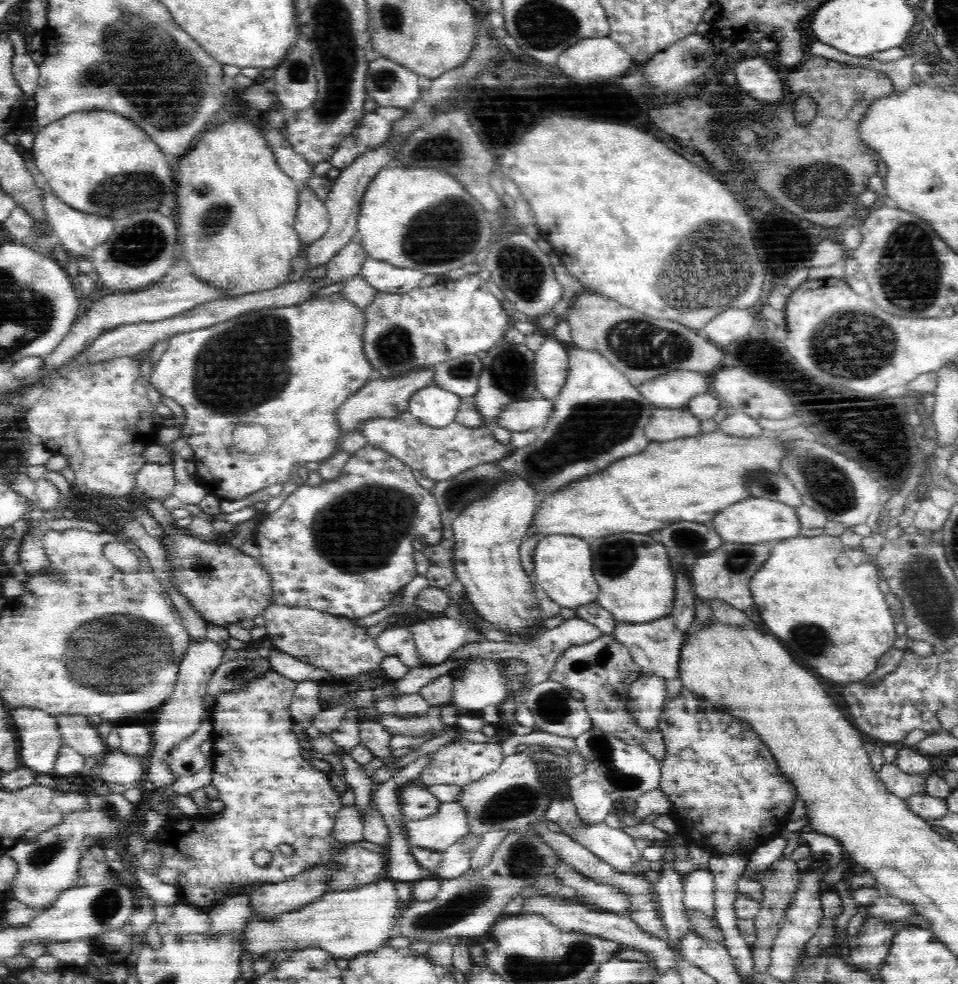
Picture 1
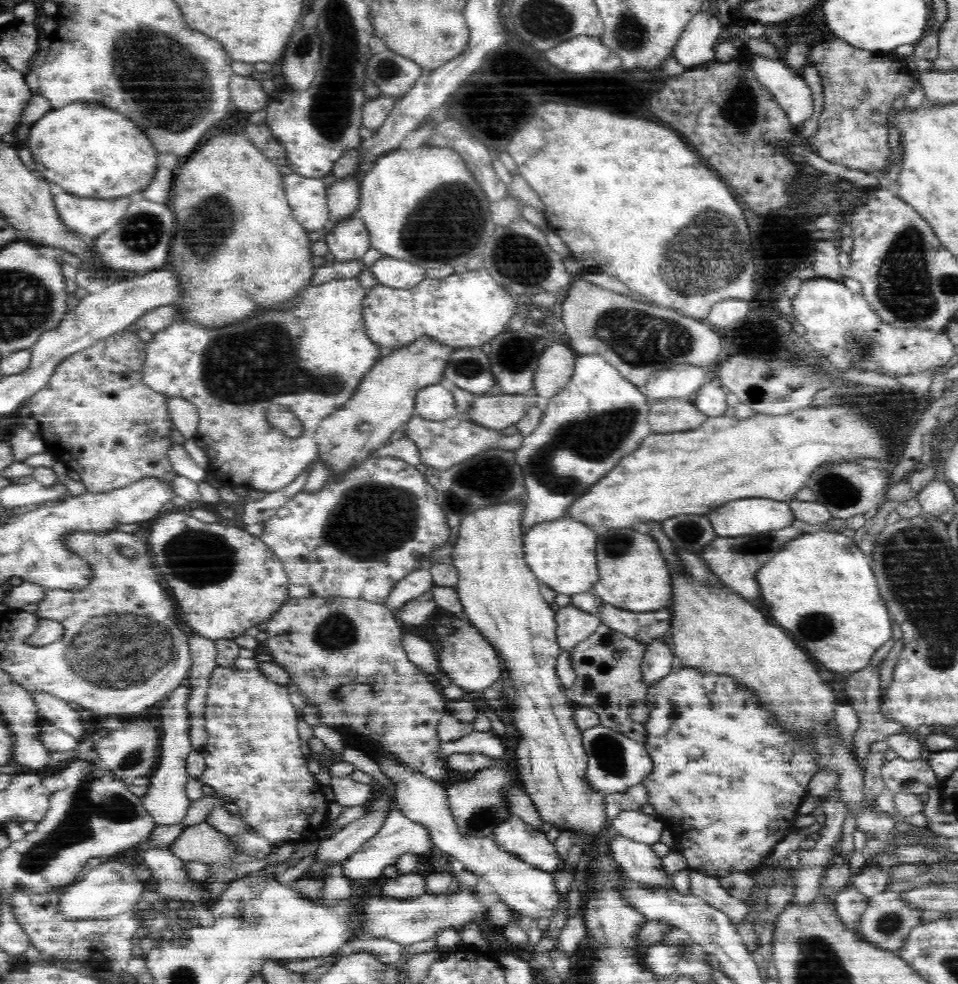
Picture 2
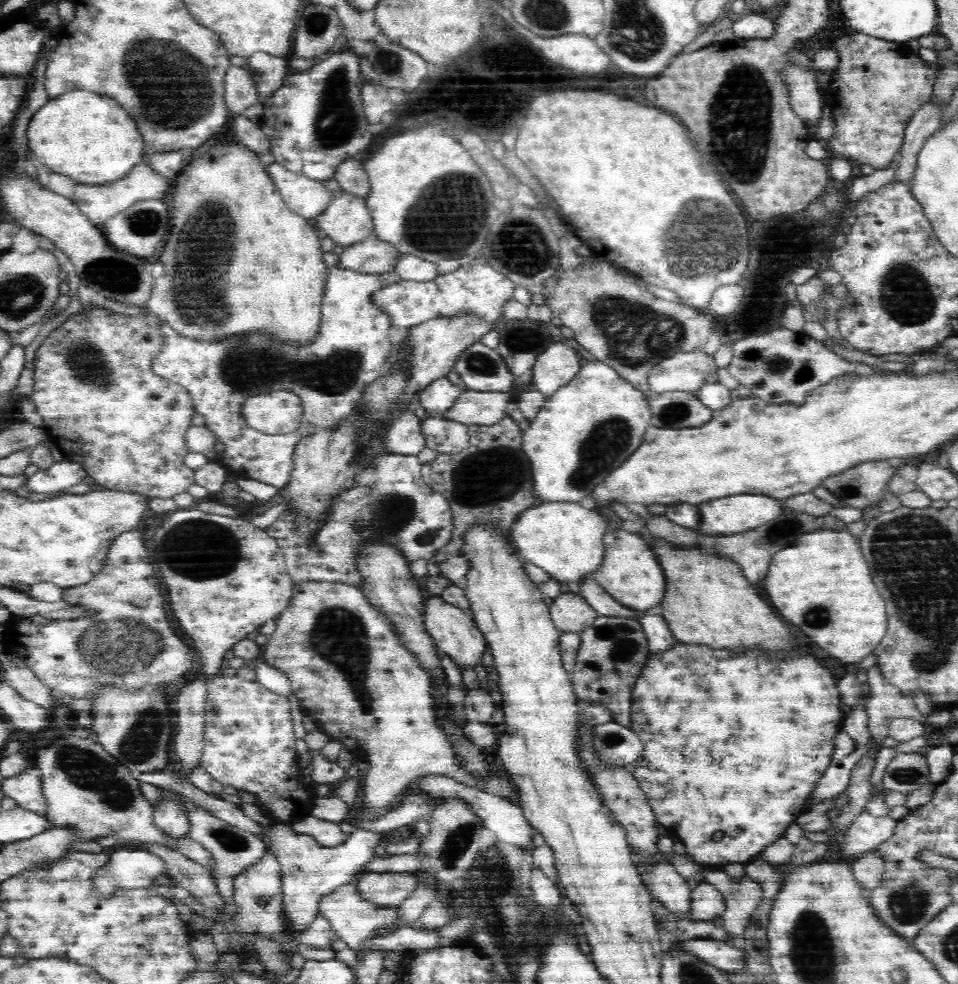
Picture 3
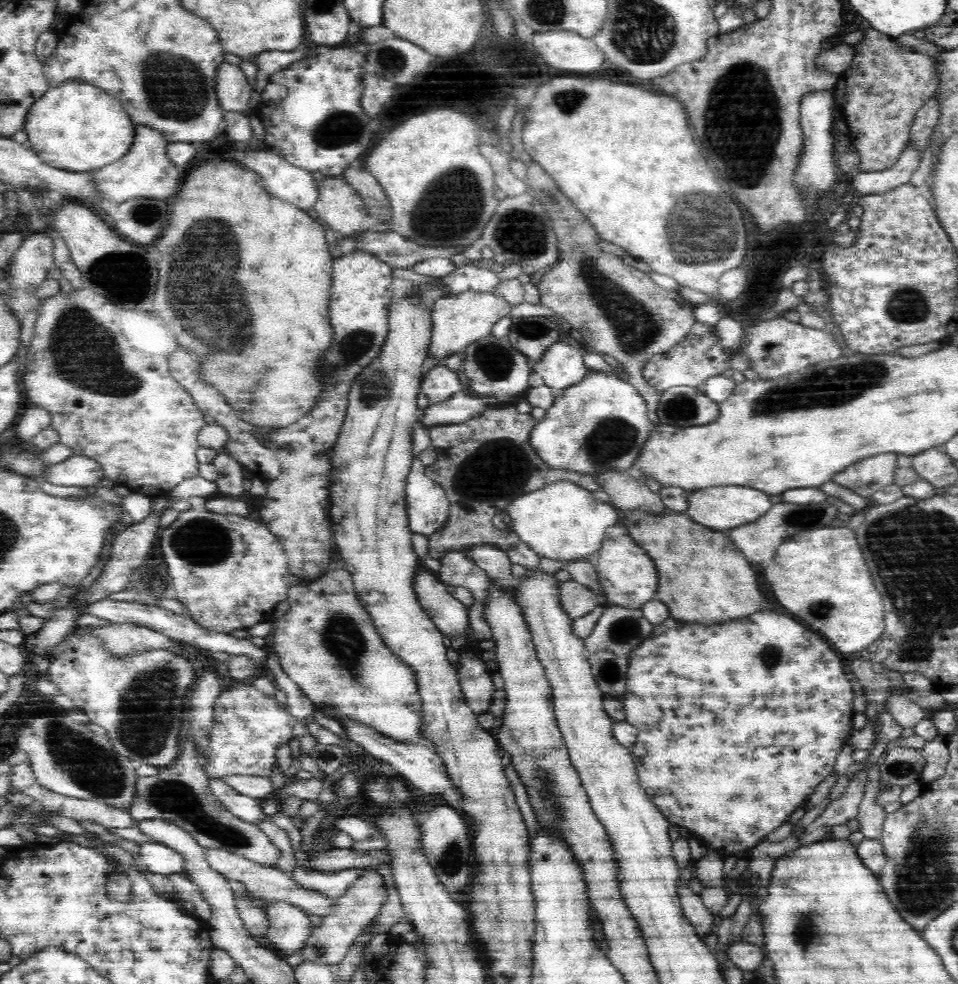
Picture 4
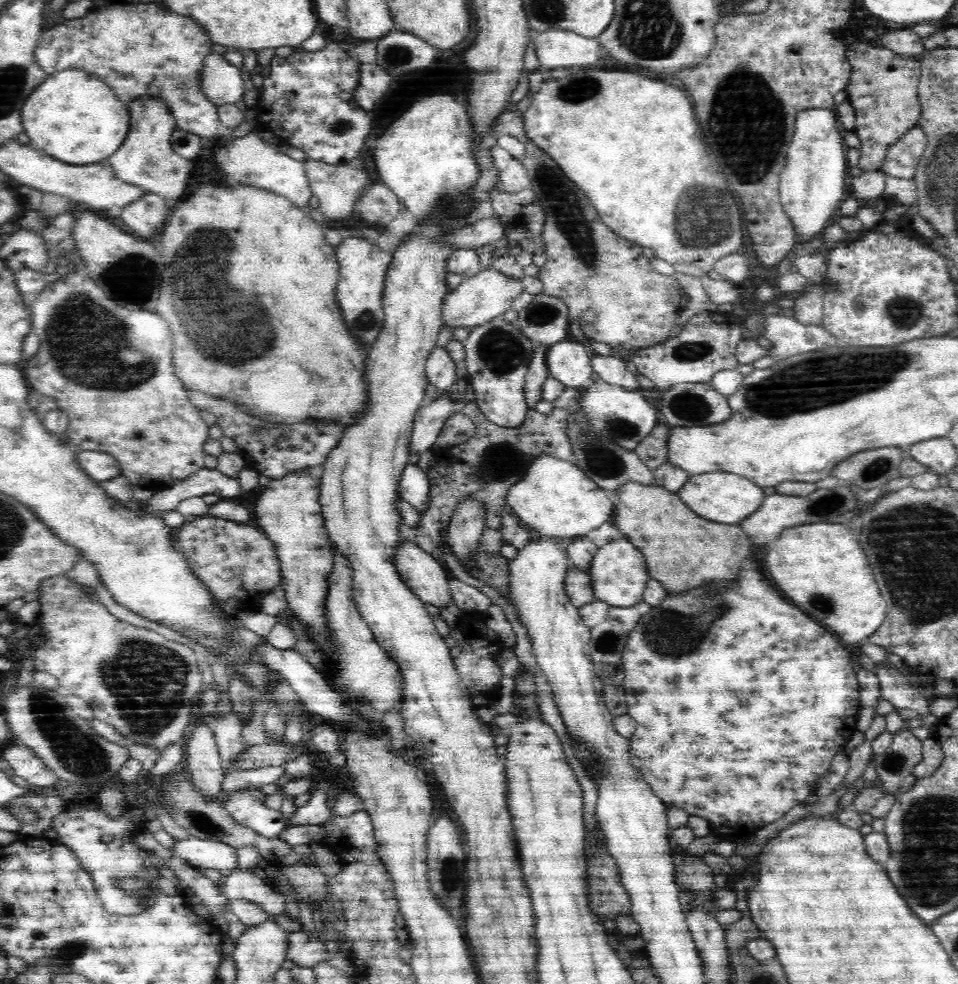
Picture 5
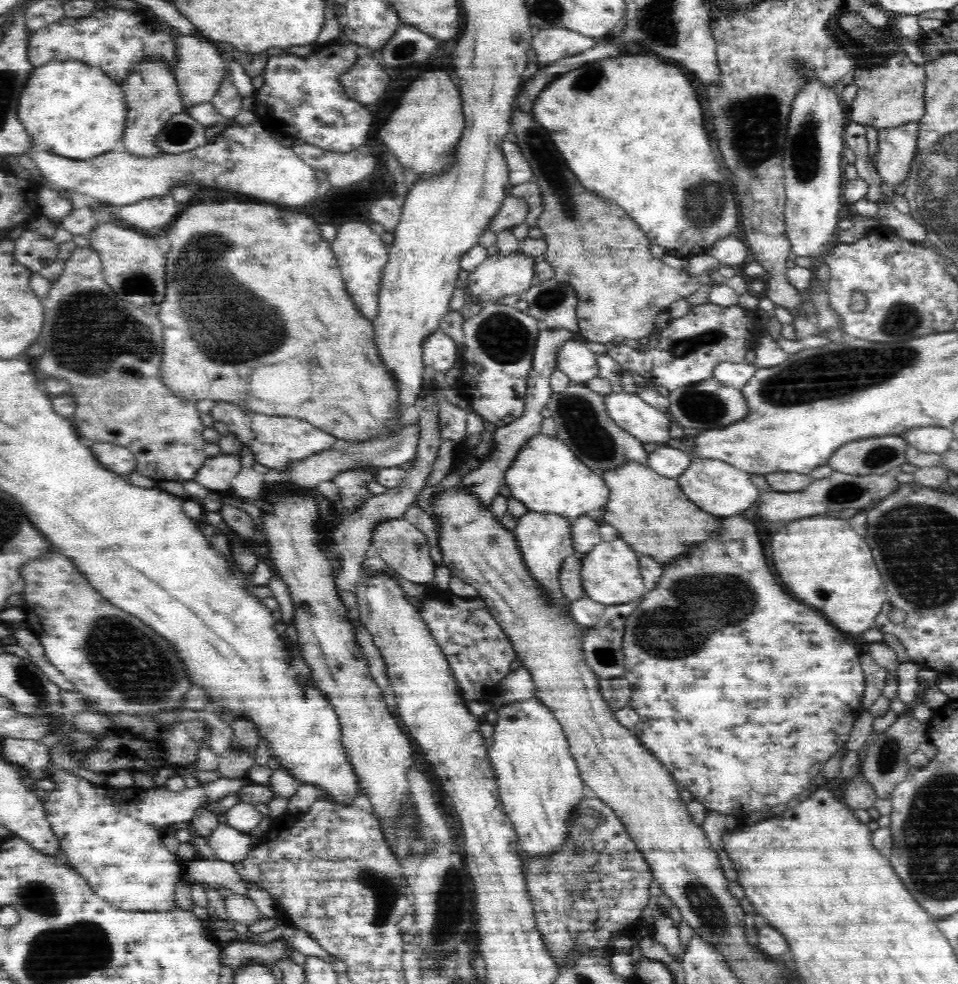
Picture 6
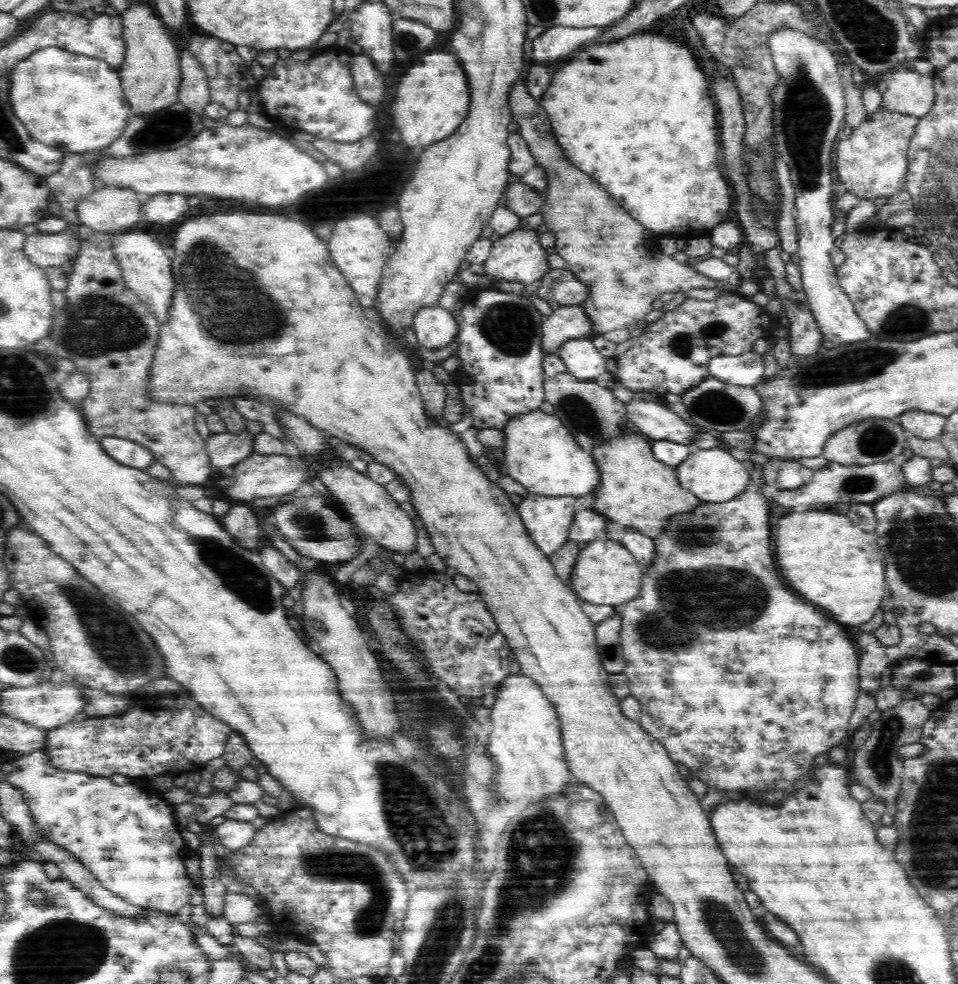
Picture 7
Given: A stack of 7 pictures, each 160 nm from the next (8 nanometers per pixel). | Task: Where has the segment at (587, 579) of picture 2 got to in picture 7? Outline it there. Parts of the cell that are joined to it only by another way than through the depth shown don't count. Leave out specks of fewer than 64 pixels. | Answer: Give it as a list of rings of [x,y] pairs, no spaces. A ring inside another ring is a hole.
[[[540,409],[517,413],[504,426],[504,460],[508,476],[538,496],[590,496],[600,484],[595,460],[572,438],[555,414]]]

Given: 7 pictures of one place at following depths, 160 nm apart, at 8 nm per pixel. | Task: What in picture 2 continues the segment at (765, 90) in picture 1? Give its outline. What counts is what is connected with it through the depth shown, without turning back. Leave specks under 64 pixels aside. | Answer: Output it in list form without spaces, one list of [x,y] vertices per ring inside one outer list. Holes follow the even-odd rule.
[[[756,55],[752,58],[752,72],[755,73],[756,81],[759,81],[760,85],[764,85],[764,89],[768,89],[768,93],[772,94],[776,103],[786,110],[792,124],[800,126],[812,116],[814,108],[812,92],[810,92],[809,86],[804,84],[802,76],[798,74],[800,70],[792,72],[792,68],[786,66],[782,60],[768,60],[768,58]]]

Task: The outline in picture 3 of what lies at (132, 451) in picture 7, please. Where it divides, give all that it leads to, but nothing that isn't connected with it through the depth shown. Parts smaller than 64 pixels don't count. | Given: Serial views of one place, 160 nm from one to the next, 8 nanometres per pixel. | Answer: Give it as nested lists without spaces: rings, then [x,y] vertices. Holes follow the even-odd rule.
[[[65,459],[39,469],[27,478],[25,485],[32,494],[64,492],[68,487],[80,483],[85,476],[87,471],[82,464]]]

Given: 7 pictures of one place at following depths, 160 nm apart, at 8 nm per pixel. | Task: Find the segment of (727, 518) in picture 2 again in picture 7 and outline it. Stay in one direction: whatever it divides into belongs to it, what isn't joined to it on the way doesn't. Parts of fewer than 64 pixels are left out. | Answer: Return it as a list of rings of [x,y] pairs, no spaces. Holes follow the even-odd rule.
[[[718,447],[711,449],[693,449],[688,458],[675,467],[682,488],[688,489],[701,501],[721,502],[740,496],[750,484],[750,473],[744,469],[742,461],[734,459],[728,451]]]

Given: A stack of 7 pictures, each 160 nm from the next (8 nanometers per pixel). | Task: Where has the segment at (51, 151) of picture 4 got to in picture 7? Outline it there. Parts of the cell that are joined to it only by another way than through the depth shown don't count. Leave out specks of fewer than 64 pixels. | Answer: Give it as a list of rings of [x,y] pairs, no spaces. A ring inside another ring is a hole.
[[[55,45],[40,48],[40,50],[33,52],[31,56],[26,57],[24,61],[21,61],[12,72],[10,72],[9,83],[12,84],[9,89],[9,97],[14,115],[19,118],[25,128],[28,128],[28,133],[31,137],[48,146],[58,148],[65,154],[70,152],[90,152],[92,150],[107,148],[107,146],[114,143],[124,133],[129,122],[129,117],[132,116],[130,104],[126,101],[126,96],[124,95],[124,91],[122,91],[119,71],[116,71],[116,69],[108,65],[108,62],[98,60],[95,57],[80,55],[80,53],[68,52],[67,49],[56,48]]]

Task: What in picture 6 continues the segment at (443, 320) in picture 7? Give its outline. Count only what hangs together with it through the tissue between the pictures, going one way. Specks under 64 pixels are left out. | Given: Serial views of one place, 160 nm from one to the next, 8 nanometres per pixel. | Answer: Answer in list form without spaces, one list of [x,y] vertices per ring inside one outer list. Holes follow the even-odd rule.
[[[436,330],[428,335],[423,345],[423,362],[438,372],[458,365],[457,345],[446,332]]]

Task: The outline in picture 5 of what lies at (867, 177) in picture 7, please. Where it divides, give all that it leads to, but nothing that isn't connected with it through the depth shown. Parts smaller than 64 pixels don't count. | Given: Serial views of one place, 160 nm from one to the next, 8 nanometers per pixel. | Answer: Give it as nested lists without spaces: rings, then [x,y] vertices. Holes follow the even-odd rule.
[[[918,126],[913,127],[888,148],[880,170],[894,178],[914,179],[916,166],[926,146],[926,133]]]

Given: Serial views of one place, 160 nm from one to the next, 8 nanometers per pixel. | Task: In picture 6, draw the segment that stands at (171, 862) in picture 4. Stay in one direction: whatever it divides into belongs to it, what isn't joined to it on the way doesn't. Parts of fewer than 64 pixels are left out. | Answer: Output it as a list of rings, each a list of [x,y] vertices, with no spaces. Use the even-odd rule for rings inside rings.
[[[219,825],[215,832],[210,833],[206,842],[216,860],[234,864],[244,860],[250,852],[252,843],[249,835],[248,832],[238,831],[227,825]]]

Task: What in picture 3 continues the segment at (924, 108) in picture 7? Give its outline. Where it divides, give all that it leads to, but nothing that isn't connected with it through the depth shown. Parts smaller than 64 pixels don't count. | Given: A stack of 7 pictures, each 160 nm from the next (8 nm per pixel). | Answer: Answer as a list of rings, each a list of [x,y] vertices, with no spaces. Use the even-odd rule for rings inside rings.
[[[860,32],[841,37],[831,48],[838,52],[840,61],[826,90],[826,105],[831,108],[836,121],[836,132],[830,140],[825,140],[823,145],[833,156],[852,160],[857,167],[860,164],[870,164],[875,169],[885,169],[892,164],[901,149],[911,116],[933,96],[934,80],[938,80],[940,76],[936,72],[936,66],[928,66],[926,62],[922,62],[914,51],[888,52],[906,50],[900,42],[882,40]]]

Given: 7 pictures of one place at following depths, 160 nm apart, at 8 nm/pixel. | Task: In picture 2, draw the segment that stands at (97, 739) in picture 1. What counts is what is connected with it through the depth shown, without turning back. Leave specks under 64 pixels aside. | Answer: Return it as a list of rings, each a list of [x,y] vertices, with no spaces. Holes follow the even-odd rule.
[[[37,691],[32,697],[34,697],[34,703],[40,714],[52,726],[70,733],[76,740],[84,740],[86,728],[78,714],[78,708],[70,708],[71,704],[48,693],[38,693]]]

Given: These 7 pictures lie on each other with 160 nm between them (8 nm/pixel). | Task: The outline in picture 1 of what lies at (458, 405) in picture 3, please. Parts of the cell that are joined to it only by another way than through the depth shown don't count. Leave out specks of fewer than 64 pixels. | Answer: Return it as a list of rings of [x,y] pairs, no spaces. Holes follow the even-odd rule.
[[[544,397],[520,400],[504,406],[500,411],[502,414],[495,423],[498,426],[504,426],[512,432],[524,432],[534,428],[542,430],[552,416],[552,400]]]

